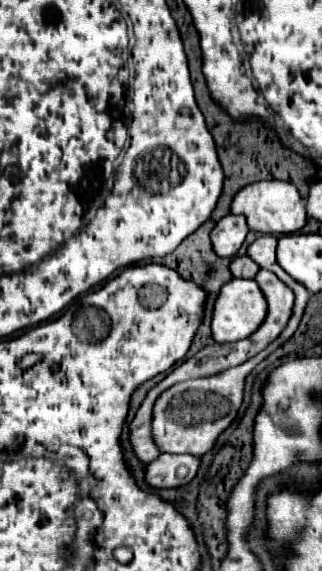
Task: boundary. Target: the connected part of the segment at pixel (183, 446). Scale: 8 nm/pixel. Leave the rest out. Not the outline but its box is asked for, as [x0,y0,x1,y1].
[152,352,266,456]

